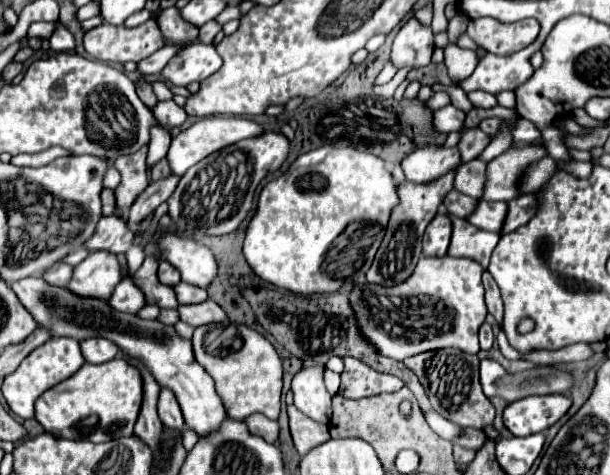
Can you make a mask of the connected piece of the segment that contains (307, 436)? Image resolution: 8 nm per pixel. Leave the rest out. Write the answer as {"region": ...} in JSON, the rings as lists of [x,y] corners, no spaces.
{"region":[[[287,405],[287,413],[289,413],[291,437],[293,437],[295,449],[299,451],[301,457],[305,457],[311,449],[315,449],[321,443],[331,439],[327,425],[319,425],[315,421],[307,419],[303,413],[299,413],[299,409],[295,405]]]}

